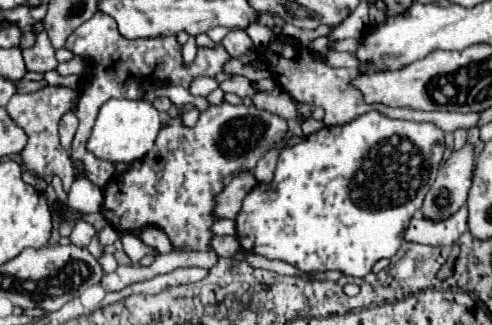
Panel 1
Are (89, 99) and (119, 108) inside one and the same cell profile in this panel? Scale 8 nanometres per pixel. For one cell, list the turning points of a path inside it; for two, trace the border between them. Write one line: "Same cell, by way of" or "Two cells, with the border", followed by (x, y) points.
Two cells, with the border (116, 164), (96, 157), (86, 147), (98, 111), (110, 99), (126, 98), (138, 100), (143, 98)

